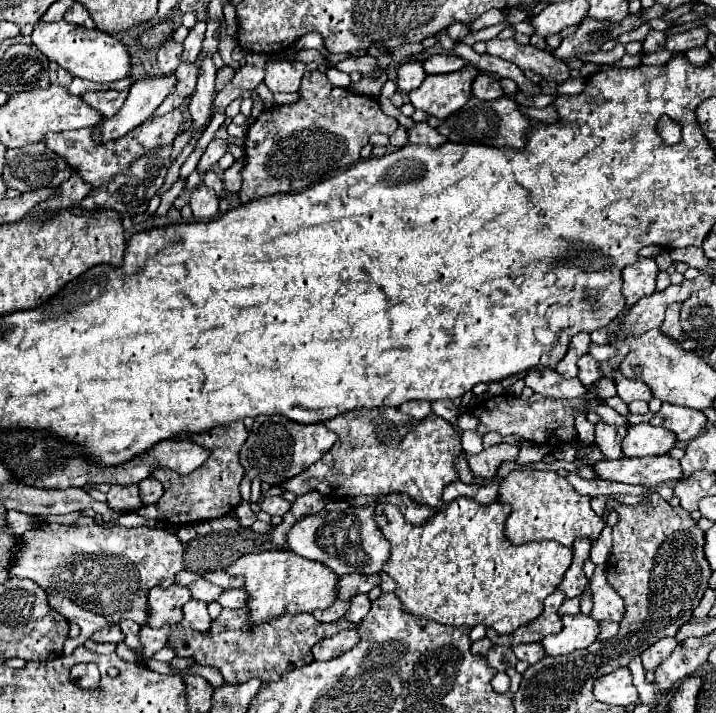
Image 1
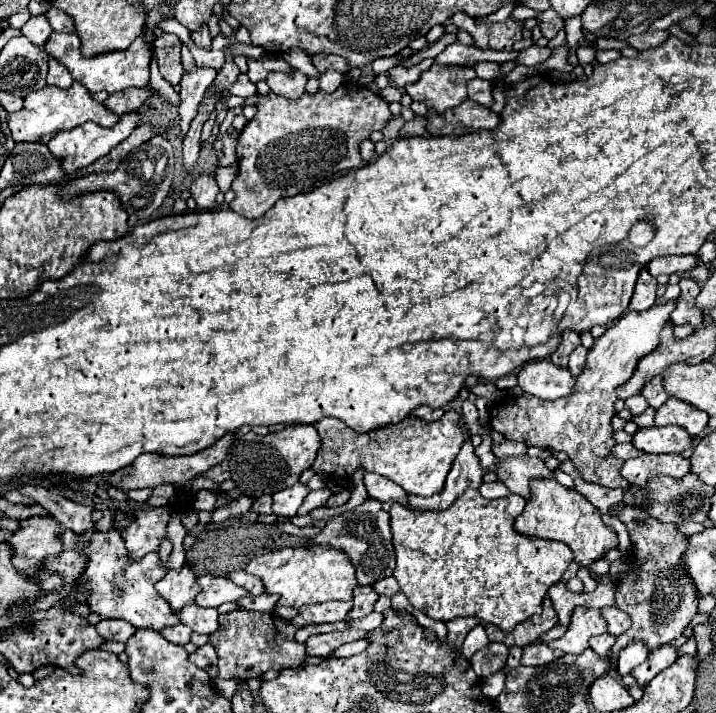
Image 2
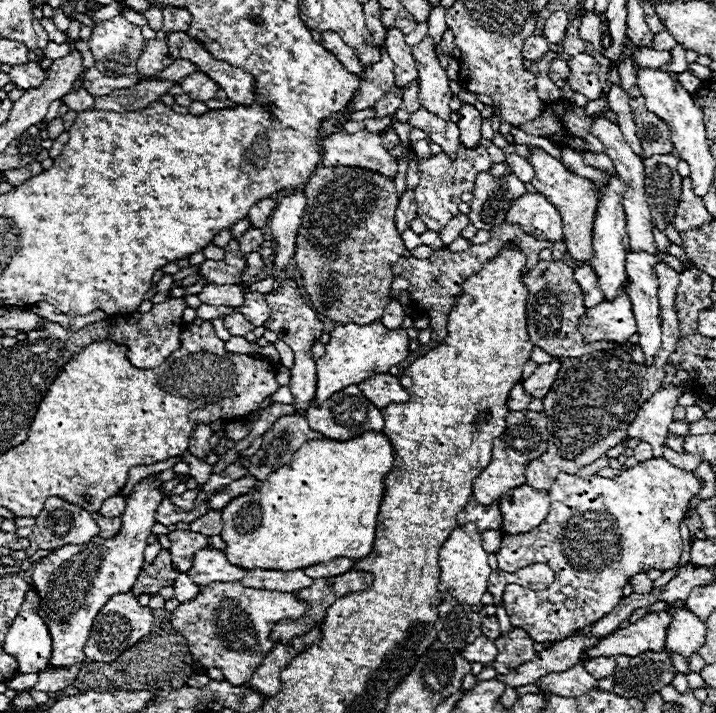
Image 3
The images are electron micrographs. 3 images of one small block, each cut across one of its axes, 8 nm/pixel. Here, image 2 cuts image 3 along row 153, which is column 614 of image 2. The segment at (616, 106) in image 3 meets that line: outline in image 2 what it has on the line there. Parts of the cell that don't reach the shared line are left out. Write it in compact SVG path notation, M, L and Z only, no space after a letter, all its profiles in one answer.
M604 632L604 634L600 634L600 636L590 638L590 648L592 648L598 656L606 658L608 652L610 652L610 648L614 646L614 642L616 642L616 636L610 636L608 632Z

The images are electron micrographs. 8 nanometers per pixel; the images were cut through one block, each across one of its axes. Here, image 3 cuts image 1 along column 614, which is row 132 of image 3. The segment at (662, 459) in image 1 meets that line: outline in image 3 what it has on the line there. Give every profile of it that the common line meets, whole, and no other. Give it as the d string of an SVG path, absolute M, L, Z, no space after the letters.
M464 104L458 110L458 130L460 130L460 140L466 148L478 148L480 140L482 140L482 132L480 132L480 122L482 116L480 112L472 106L472 104Z

